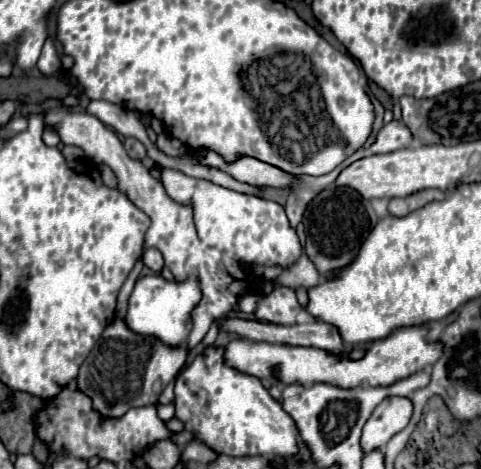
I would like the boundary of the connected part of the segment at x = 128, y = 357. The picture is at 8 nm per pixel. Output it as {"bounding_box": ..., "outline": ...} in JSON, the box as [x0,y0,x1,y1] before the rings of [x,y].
{"bounding_box":[78,319,188,417],"outline":[[[114,319],[100,337],[100,343],[92,349],[78,373],[78,387],[92,397],[94,407],[108,417],[124,415],[124,411],[142,405],[154,405],[164,387],[176,377],[188,359],[188,347],[168,347],[152,335],[140,335],[128,329],[122,319]]]}

